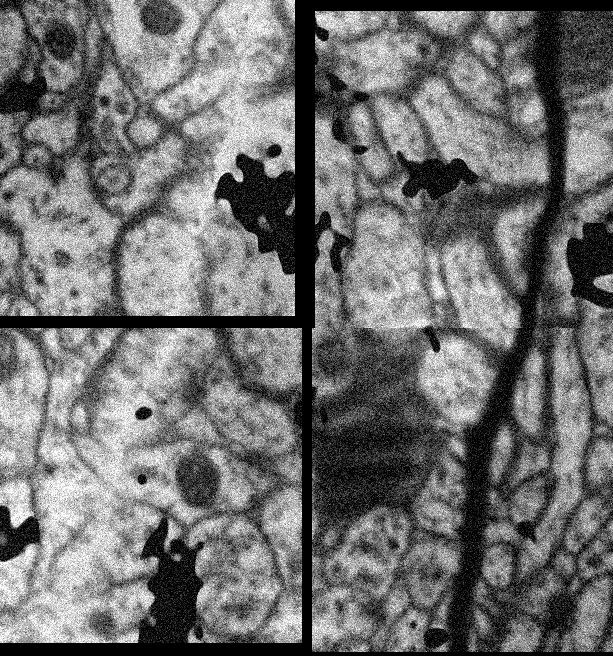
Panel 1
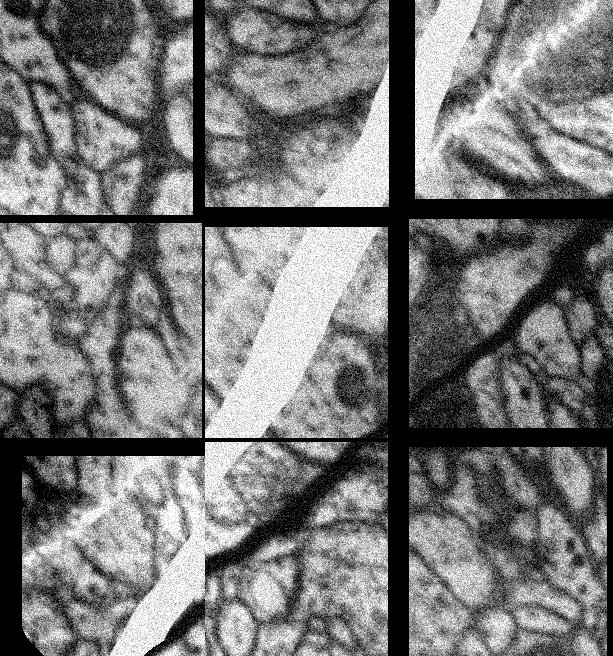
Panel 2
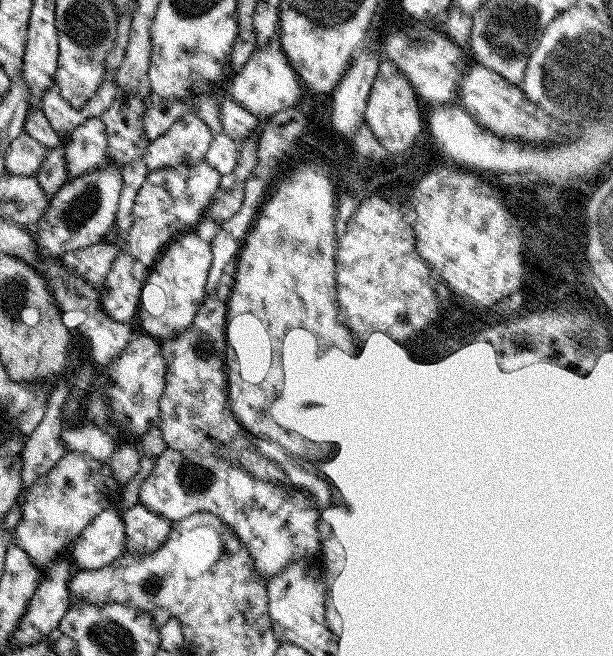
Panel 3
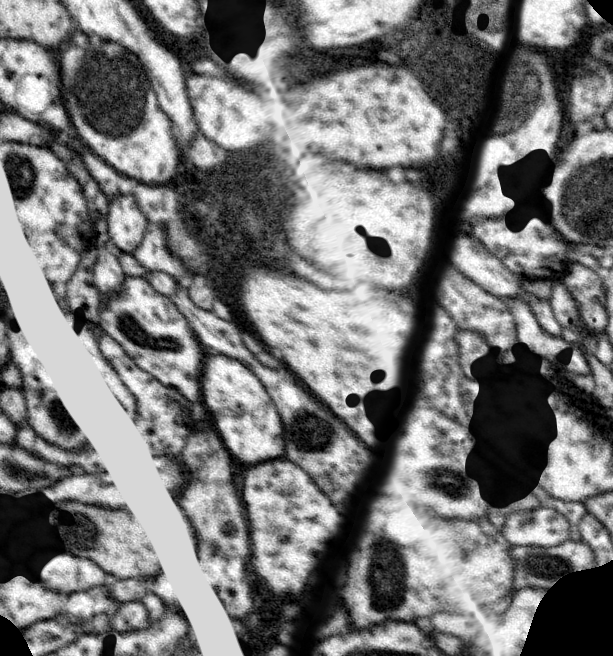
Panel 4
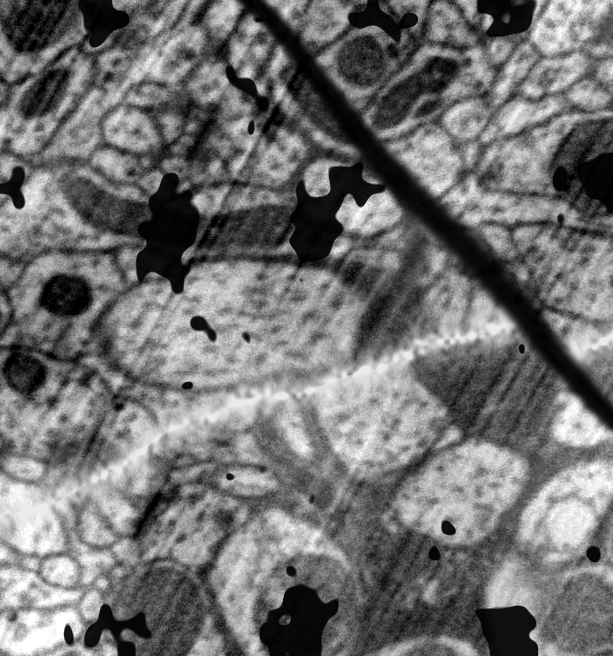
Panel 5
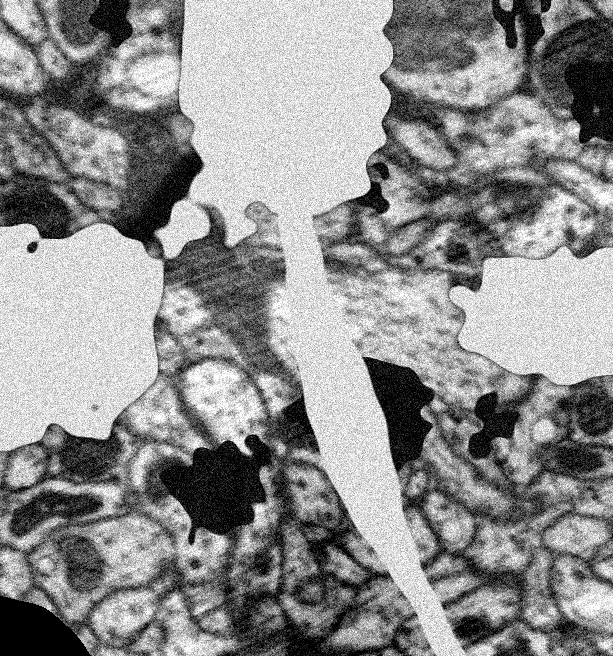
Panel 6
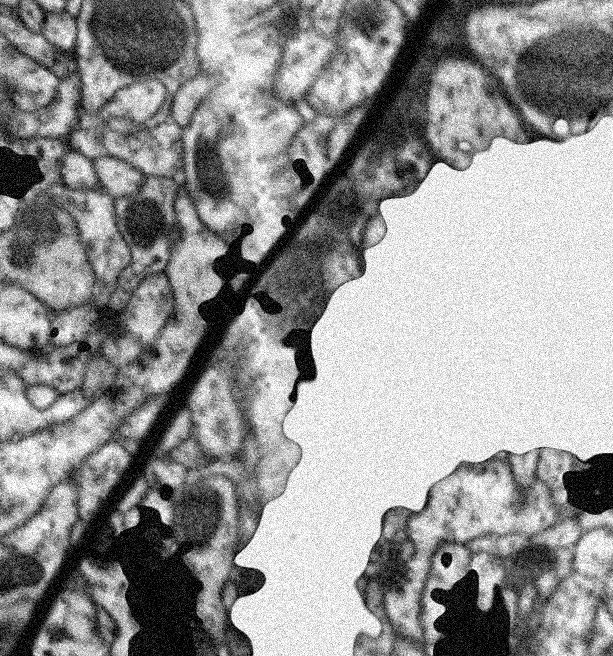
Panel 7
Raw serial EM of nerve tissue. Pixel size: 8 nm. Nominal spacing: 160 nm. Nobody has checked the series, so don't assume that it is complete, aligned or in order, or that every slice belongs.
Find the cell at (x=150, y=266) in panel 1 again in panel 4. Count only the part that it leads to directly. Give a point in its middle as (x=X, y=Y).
(x=245, y=416)

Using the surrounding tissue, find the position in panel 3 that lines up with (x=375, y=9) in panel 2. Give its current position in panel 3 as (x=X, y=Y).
(x=570, y=129)

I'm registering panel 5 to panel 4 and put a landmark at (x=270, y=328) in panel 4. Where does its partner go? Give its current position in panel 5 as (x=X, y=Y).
(x=376, y=280)

